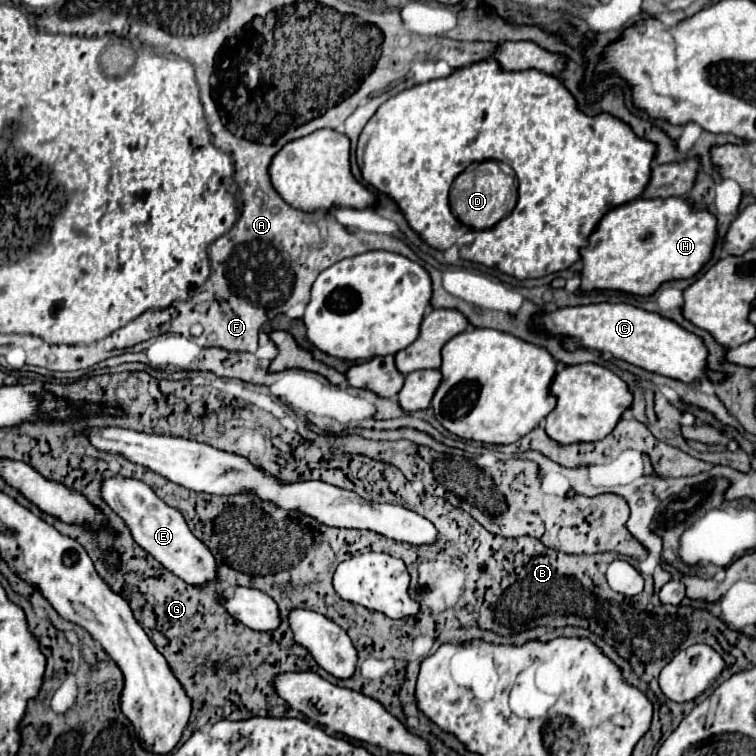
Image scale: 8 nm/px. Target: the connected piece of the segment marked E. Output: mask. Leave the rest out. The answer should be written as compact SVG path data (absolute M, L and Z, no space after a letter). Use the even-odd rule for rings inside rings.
M104 479L102 481L102 497L104 501L126 521L126 525L132 531L134 541L146 549L152 557L156 557L166 569L170 569L174 575L182 577L188 585L206 585L214 579L218 579L218 565L214 561L214 555L210 549L206 549L206 543L194 537L190 533L182 513L178 509L166 505L162 499L156 497L156 493L142 481L136 479Z

